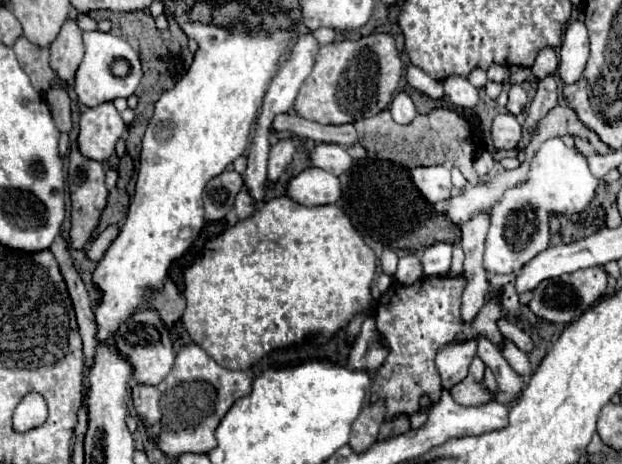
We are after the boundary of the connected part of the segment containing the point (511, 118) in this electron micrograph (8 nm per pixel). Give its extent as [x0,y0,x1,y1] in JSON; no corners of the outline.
[491,115,521,149]

